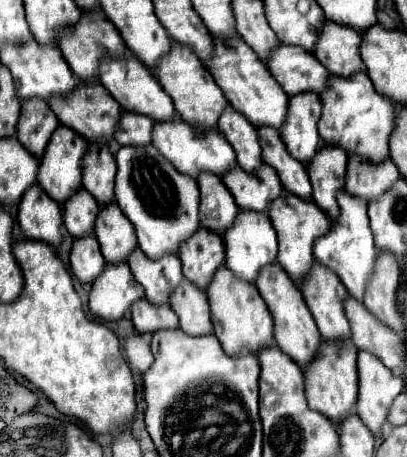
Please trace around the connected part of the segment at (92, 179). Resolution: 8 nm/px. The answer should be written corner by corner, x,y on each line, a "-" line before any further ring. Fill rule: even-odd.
88,145
88,157
84,157
84,179
82,179
82,187
88,189
88,193
102,205
110,205
114,203
114,181
116,181
116,161
114,155
108,149
100,149
98,145

